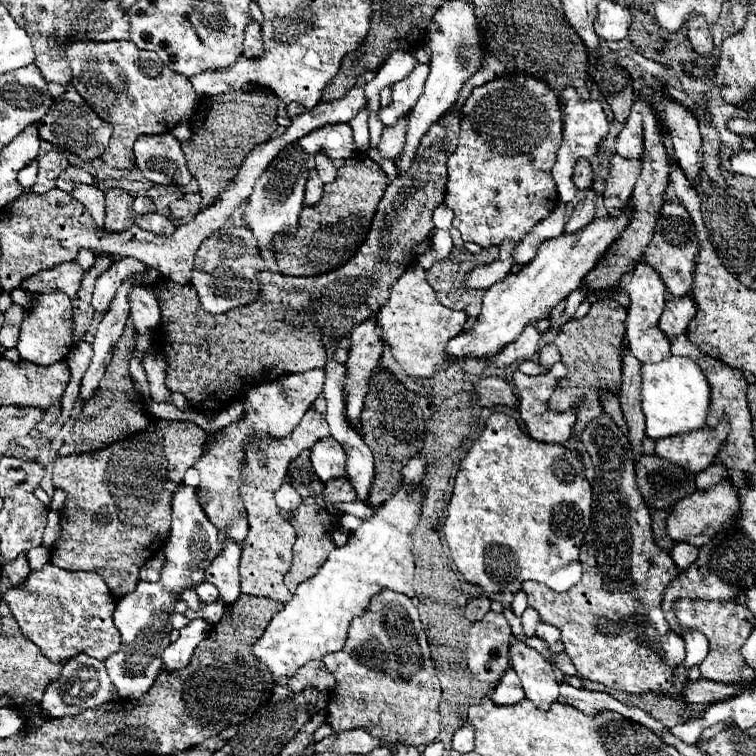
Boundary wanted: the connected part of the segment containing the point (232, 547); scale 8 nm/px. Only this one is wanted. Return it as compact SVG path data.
M228 540L222 548L222 552L212 560L212 564L204 572L204 580L212 582L226 604L232 604L240 594L240 582L238 582L238 564L242 556L242 544L236 544L236 540Z

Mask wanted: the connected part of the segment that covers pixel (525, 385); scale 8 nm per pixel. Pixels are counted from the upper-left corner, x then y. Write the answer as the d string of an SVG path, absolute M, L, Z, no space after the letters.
M514 372L512 374L514 386L518 390L518 400L520 400L520 416L528 428L528 434L534 440L540 442L556 442L556 444L564 444L570 436L574 436L572 432L572 424L576 420L576 412L568 410L568 412L550 412L548 410L548 401L554 392L554 376L550 374L540 374L540 376L526 376L522 372Z

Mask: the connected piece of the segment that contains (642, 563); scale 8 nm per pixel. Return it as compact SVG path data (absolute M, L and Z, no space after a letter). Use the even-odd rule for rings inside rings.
M608 414L590 420L580 434L580 440L596 464L596 480L592 484L592 524L580 548L580 564L584 568L582 580L566 592L554 592L552 588L546 588L546 584L532 580L522 584L522 590L528 596L528 604L538 610L542 622L554 624L562 630L564 652L572 658L582 678L620 692L640 694L652 690L678 700L682 688L690 682L688 668L680 666L684 660L684 644L670 644L670 626L660 608L664 588L678 576L678 570L670 554L662 552L662 548L654 544L650 510L642 502L634 482L634 452L630 452L628 438L618 430Z

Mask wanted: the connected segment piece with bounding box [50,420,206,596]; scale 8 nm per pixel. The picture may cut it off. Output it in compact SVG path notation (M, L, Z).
M152 420L150 426L142 432L136 432L134 436L128 436L126 440L118 442L118 444L110 444L102 450L94 450L94 452L80 452L80 454L70 454L70 456L60 456L56 462L54 462L54 472L52 472L52 482L56 488L62 488L66 492L66 502L64 502L64 508L60 510L60 526L62 526L62 534L60 534L60 540L56 542L56 546L50 550L50 562L58 568L64 568L64 570L86 570L86 572L96 572L102 576L102 580L108 584L108 588L112 590L114 596L122 596L122 594L130 594L134 592L136 584L138 584L138 570L140 566L154 554L156 546L154 542L162 542L166 544L166 536L170 534L170 516L172 516L172 508L170 508L170 500L172 500L172 494L176 492L178 484L182 482L184 478L184 472L194 466L198 462L198 458L202 456L202 450L204 450L204 440L206 440L206 432L196 426L194 422L182 422L182 420Z

